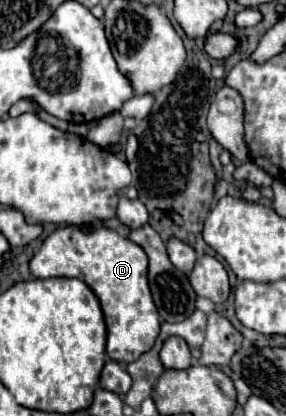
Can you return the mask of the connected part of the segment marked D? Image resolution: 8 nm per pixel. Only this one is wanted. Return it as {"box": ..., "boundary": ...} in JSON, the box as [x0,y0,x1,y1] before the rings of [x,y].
{"box":[29,224,159,362],"boundary":[[[103,224],[93,226],[93,232],[89,234],[79,226],[63,226],[45,238],[29,266],[35,278],[77,276],[93,288],[101,300],[107,322],[107,354],[115,362],[135,362],[155,344],[159,336],[159,314],[147,282],[147,254],[127,236],[121,236],[117,230],[105,228]]]}

